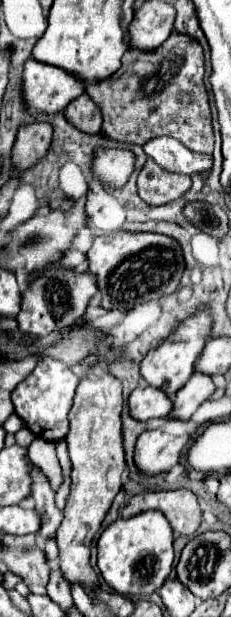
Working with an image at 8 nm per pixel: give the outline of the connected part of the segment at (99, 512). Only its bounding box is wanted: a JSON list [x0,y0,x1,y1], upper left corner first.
[56,372,126,590]

